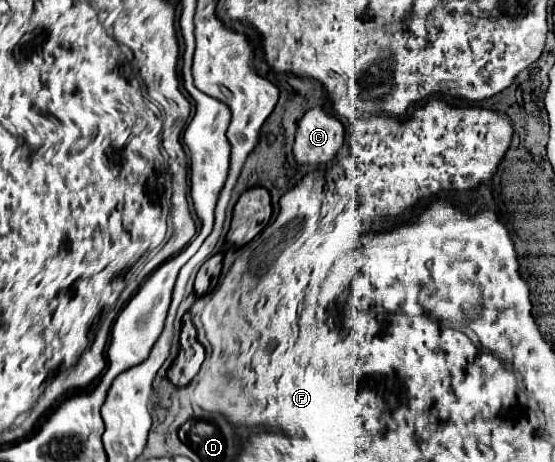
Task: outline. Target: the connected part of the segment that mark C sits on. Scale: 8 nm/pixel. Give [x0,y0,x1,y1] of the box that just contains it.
[293,107,345,165]

